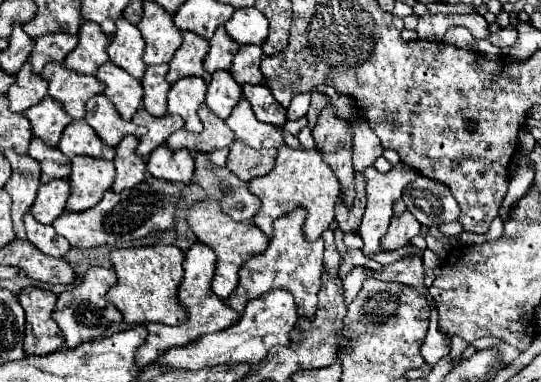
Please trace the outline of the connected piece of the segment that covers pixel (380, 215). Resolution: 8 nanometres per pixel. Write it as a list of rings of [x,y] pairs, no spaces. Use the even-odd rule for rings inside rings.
[[[398,162],[390,172],[378,172],[376,166],[372,164],[372,166],[368,166],[368,168],[364,170],[364,176],[366,176],[366,200],[368,200],[368,206],[366,206],[366,214],[364,214],[364,218],[362,218],[362,224],[360,224],[360,236],[362,236],[362,240],[364,240],[362,252],[364,252],[368,258],[372,258],[374,254],[382,252],[380,240],[382,240],[382,236],[386,234],[386,230],[388,230],[388,226],[390,226],[392,204],[402,196],[402,190],[406,188],[406,184],[414,182],[414,180],[420,176],[420,172],[414,170],[412,166],[404,164],[404,162]]]

